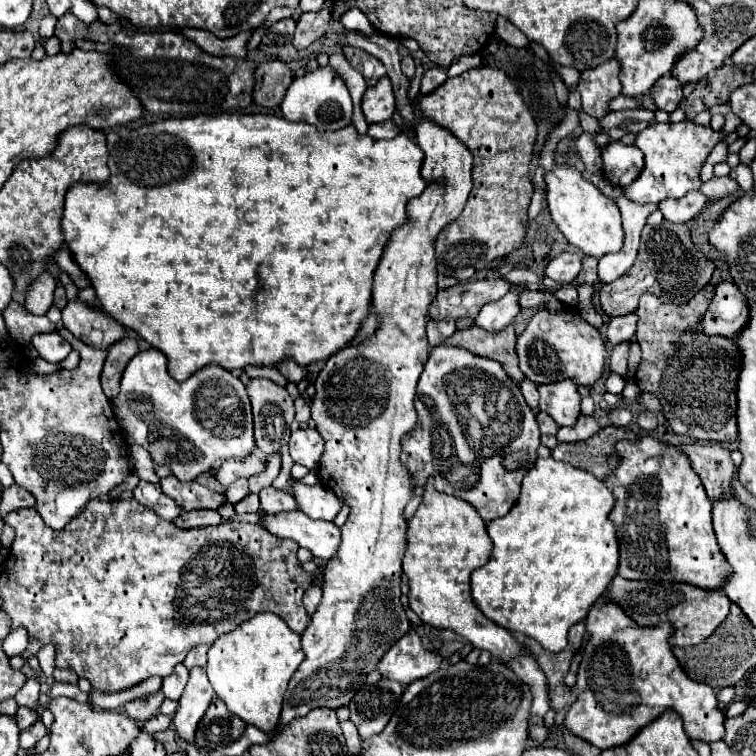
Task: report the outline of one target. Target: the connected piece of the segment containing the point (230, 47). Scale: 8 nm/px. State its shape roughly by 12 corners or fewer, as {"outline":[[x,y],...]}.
{"outline":[[177,29],[215,57],[245,57],[251,33],[217,39],[201,29]]}

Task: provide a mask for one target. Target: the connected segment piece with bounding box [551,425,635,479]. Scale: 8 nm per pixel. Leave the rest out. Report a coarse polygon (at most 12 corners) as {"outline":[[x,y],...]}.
{"outline":[[601,427],[593,437],[559,443],[551,457],[603,479],[617,467],[615,443],[629,427]]}

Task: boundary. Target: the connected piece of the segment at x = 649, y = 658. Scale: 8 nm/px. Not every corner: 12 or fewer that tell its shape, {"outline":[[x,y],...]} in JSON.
{"outline":[[603,597],[589,609],[571,735],[617,747],[671,707],[721,739],[715,691]]}

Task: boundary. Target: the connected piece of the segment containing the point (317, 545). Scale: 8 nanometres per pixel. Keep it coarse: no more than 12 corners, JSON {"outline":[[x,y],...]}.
{"outline":[[299,509],[263,515],[261,527],[329,561],[341,545],[335,523]]}

